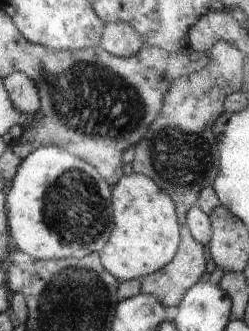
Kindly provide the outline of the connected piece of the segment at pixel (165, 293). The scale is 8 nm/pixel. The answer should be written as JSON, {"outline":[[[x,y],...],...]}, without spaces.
{"outline":[[[187,225],[180,227],[180,235],[182,235],[182,241],[180,241],[180,249],[178,253],[174,255],[174,259],[165,265],[162,269],[156,271],[155,274],[147,275],[141,279],[141,293],[155,295],[156,299],[163,303],[164,307],[179,306],[187,295],[187,291],[200,281],[202,273],[204,273],[204,263],[206,263],[206,257],[204,257],[204,247],[200,245],[199,240],[191,234]]]}

